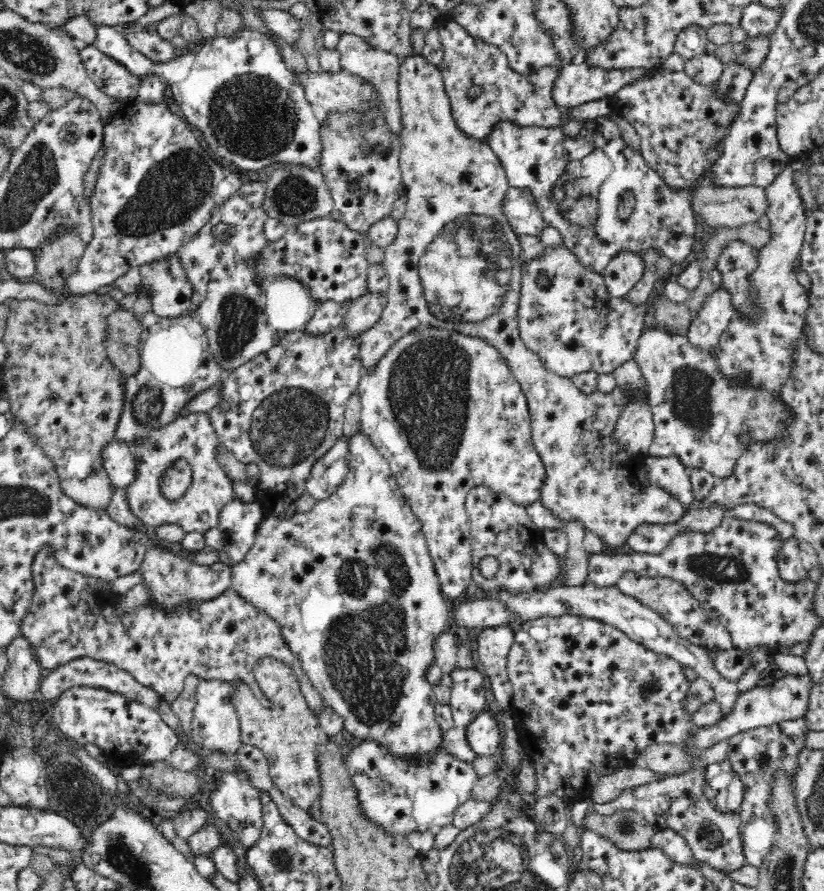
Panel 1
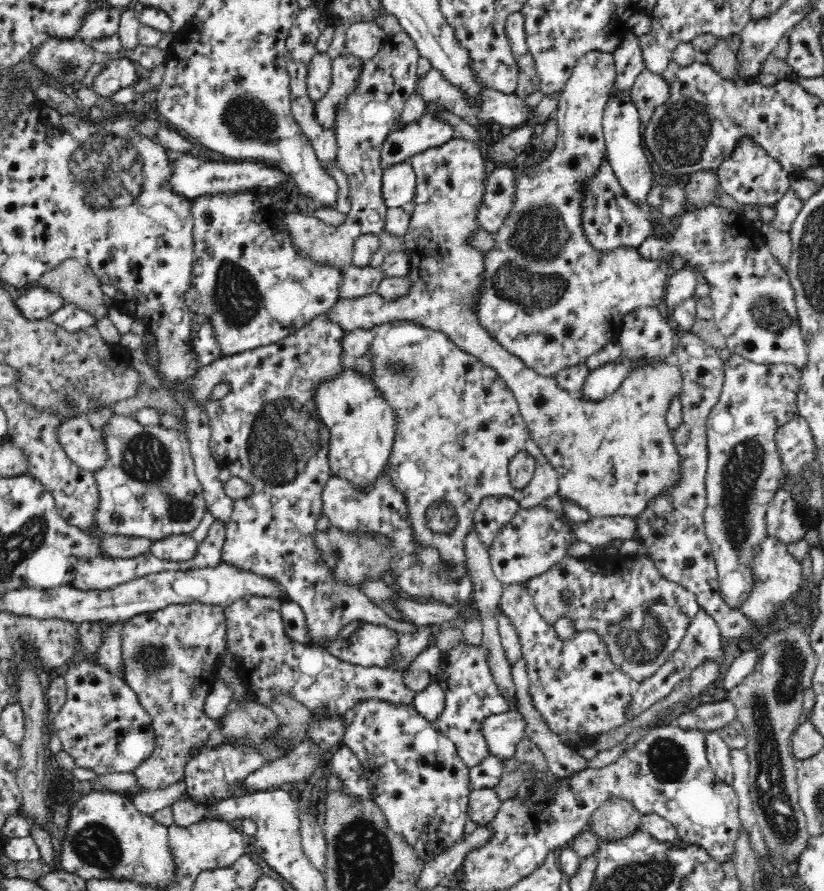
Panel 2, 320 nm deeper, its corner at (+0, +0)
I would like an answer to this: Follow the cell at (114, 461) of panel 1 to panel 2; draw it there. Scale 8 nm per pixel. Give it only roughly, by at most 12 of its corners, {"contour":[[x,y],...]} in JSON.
{"contour":[[86,417],[59,427],[62,448],[80,468],[106,466],[103,430]]}

